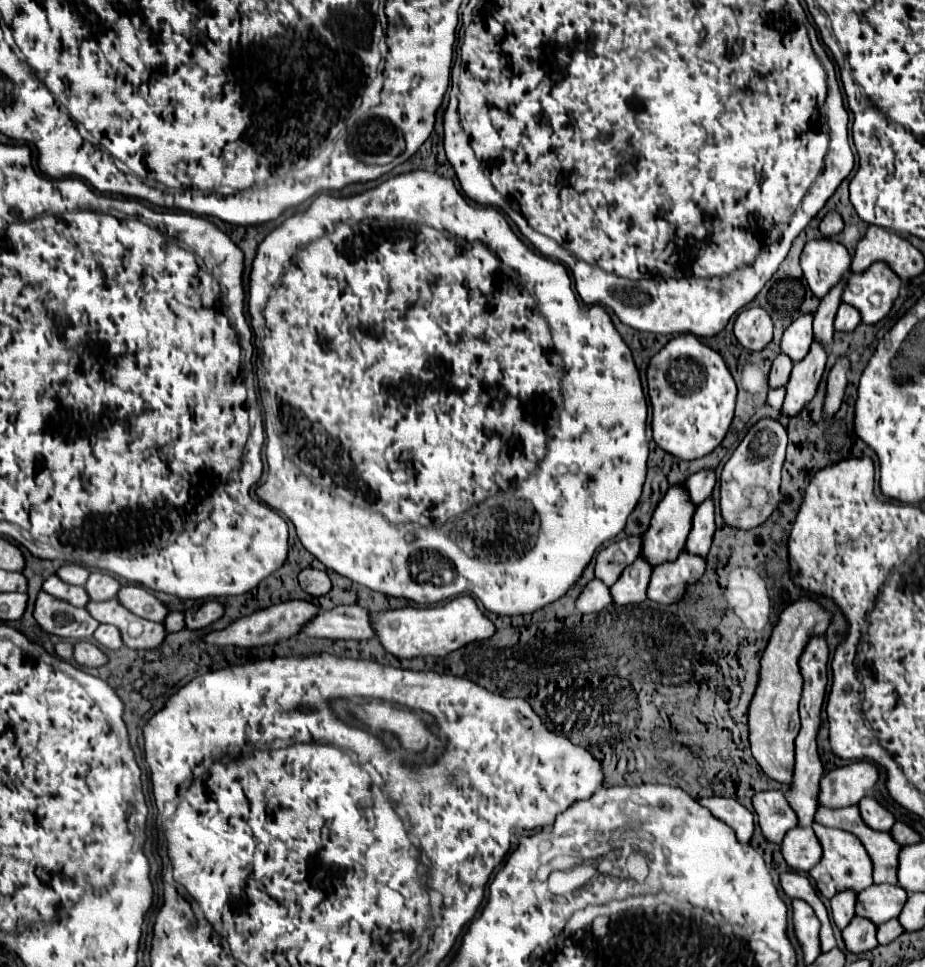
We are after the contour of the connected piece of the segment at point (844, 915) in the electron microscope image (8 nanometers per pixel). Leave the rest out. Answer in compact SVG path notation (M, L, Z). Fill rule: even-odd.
M840 892L830 900L830 914L836 928L844 930L848 922L854 918L854 906L856 906L856 892Z

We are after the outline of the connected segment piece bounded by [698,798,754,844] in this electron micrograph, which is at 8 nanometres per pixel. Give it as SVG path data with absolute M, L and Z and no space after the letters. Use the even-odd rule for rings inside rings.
M698 798L698 804L710 810L710 814L728 824L742 844L748 844L754 832L752 814L732 798Z

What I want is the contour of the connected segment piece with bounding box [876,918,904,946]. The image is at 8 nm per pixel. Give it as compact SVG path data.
M894 918L894 920L890 920L890 922L886 922L886 924L882 924L882 926L878 926L878 932L876 932L876 940L878 940L878 944L882 946L882 944L890 944L894 938L898 938L900 934L902 934L904 930L902 930L902 926L898 924L898 920Z

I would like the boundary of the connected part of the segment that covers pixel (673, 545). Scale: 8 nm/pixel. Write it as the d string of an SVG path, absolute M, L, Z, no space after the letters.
M682 484L672 486L666 496L662 498L662 502L656 506L654 516L650 520L648 530L640 536L642 538L642 552L640 558L644 558L648 564L656 566L662 562L672 562L674 558L678 558L678 554L684 548L684 542L688 538L688 532L692 528L692 514L694 514L694 504L690 504L686 490L682 488Z

